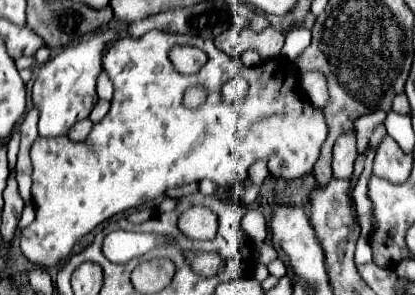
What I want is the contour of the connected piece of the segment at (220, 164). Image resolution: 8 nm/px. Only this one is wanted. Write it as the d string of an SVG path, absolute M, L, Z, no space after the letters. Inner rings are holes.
M149 31L139 39L121 37L109 45L103 57L103 67L113 81L115 95L111 99L109 113L97 121L83 143L69 141L67 137L37 137L30 151L33 163L33 207L35 207L35 221L23 229L21 233L21 247L23 255L41 267L57 265L71 253L71 247L77 239L93 231L99 223L107 221L109 217L139 207L145 201L151 201L163 195L171 187L181 187L193 181L211 179L219 187L233 187L247 179L247 171L255 161L265 161L267 169L273 179L299 179L313 171L319 159L319 149L327 139L327 123L323 119L323 109L309 103L309 99L299 89L297 69L287 59L267 59L257 67L245 67L239 61L223 55L217 47L213 47L211 39L193 37L193 35L175 35L163 31ZM175 45L195 45L207 53L205 67L195 75L179 75L167 51ZM235 77L243 77L249 83L249 91L243 101L239 103L225 103L221 93L213 93L221 89L221 83L227 83ZM201 85L207 91L207 99L197 109L189 109L183 105L183 93L189 87ZM123 171L125 177L117 177Z

